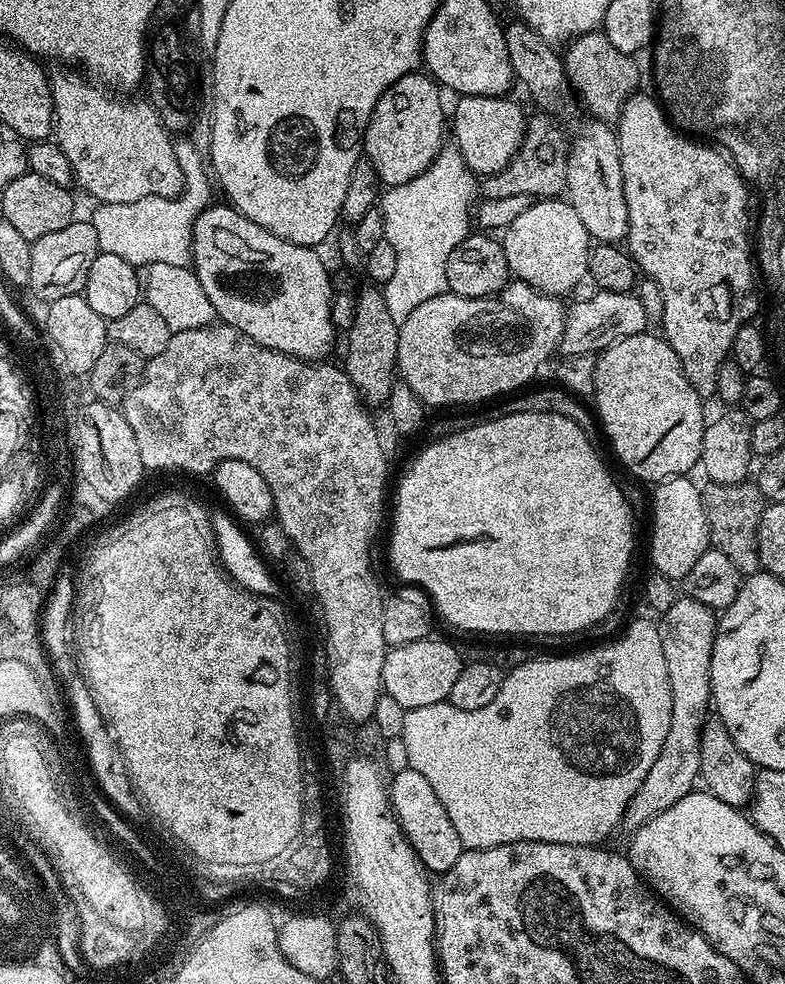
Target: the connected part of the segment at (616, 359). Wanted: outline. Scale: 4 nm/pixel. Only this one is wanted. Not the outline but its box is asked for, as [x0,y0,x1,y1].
[594,330,706,482]

